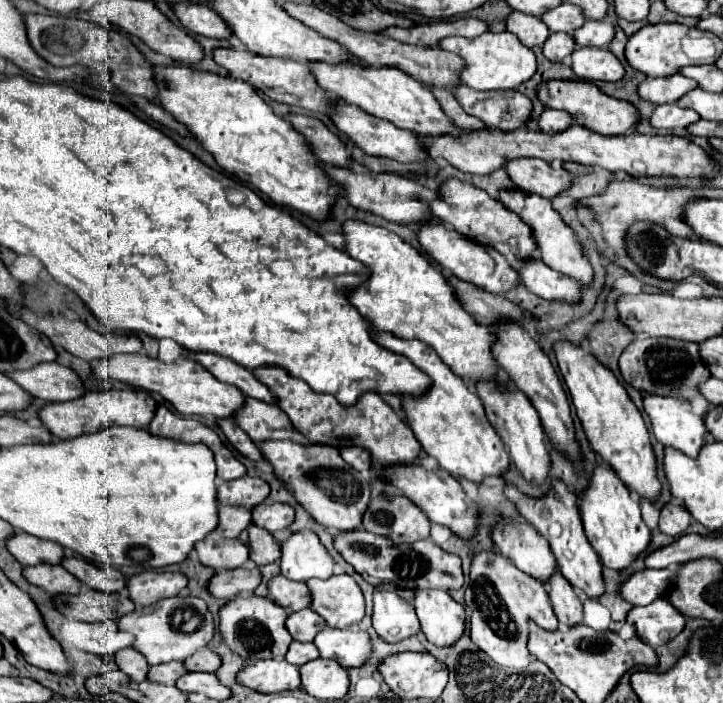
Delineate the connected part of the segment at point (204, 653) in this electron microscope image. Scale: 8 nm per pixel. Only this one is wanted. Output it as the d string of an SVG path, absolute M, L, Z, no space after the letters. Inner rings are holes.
M203 648L195 656L187 658L187 662L185 662L185 666L191 672L217 672L219 664L221 664L221 656L209 648Z

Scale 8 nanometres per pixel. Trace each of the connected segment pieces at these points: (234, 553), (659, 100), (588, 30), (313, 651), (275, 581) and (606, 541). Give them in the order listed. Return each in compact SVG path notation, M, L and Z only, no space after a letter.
M221 540L221 546L199 542L195 552L201 564L215 570L239 568L249 558L249 548L241 540Z
M681 74L675 76L667 76L667 78L647 78L641 86L639 86L639 96L643 96L643 100L649 100L653 104L673 104L679 100L679 96L685 96L687 92L695 90L697 84L691 78L685 78Z
M587 20L583 28L575 30L573 34L577 46L595 46L595 48L609 48L611 40L615 38L615 26L609 20Z
M293 642L289 646L287 656L285 656L285 660L293 666L303 666L309 660L315 660L315 658L319 658L319 650L311 642Z
M275 576L269 580L269 598L291 612L311 606L311 592L307 584L287 580L285 576Z
M599 464L589 480L589 488L581 496L581 516L589 544L599 554L603 566L611 570L629 568L651 542L651 530L641 518L639 500L633 500L629 490L619 482L607 464Z

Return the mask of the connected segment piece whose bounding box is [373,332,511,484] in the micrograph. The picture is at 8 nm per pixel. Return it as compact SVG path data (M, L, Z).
M375 332L373 336L387 350L407 356L433 380L427 396L419 396L419 400L403 398L403 406L409 414L409 426L415 438L421 442L423 450L429 456L437 458L439 466L451 472L455 478L465 478L469 482L481 484L487 476L503 476L511 466L511 458L503 440L489 424L479 396L459 376L455 376L451 368L447 368L427 344L419 340L401 340L387 332Z

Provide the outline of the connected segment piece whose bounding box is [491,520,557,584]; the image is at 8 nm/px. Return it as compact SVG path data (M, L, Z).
M499 520L493 528L493 542L503 556L515 562L515 566L541 580L543 584L557 572L555 556L547 540L527 522Z

